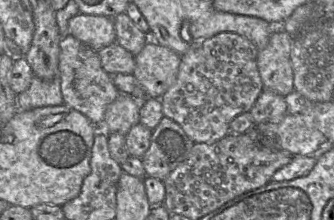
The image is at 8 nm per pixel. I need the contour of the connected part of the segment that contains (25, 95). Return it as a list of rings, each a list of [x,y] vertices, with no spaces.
[[[59,74],[50,81],[45,81],[34,75],[30,86],[24,92],[17,95],[18,111],[28,111],[48,106],[61,106],[63,104]]]

